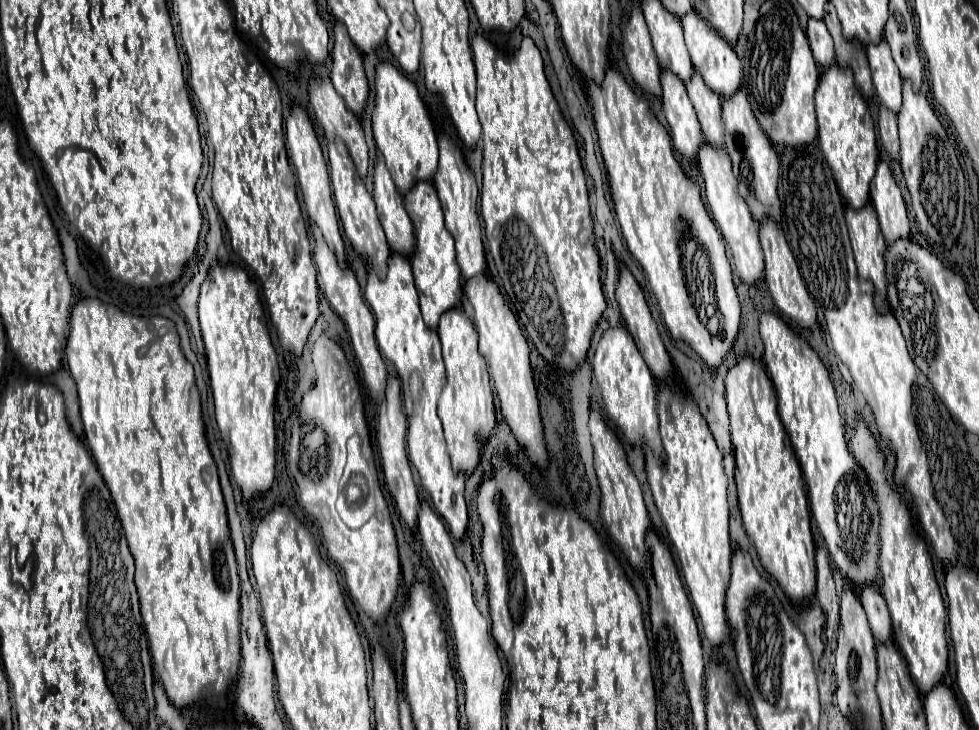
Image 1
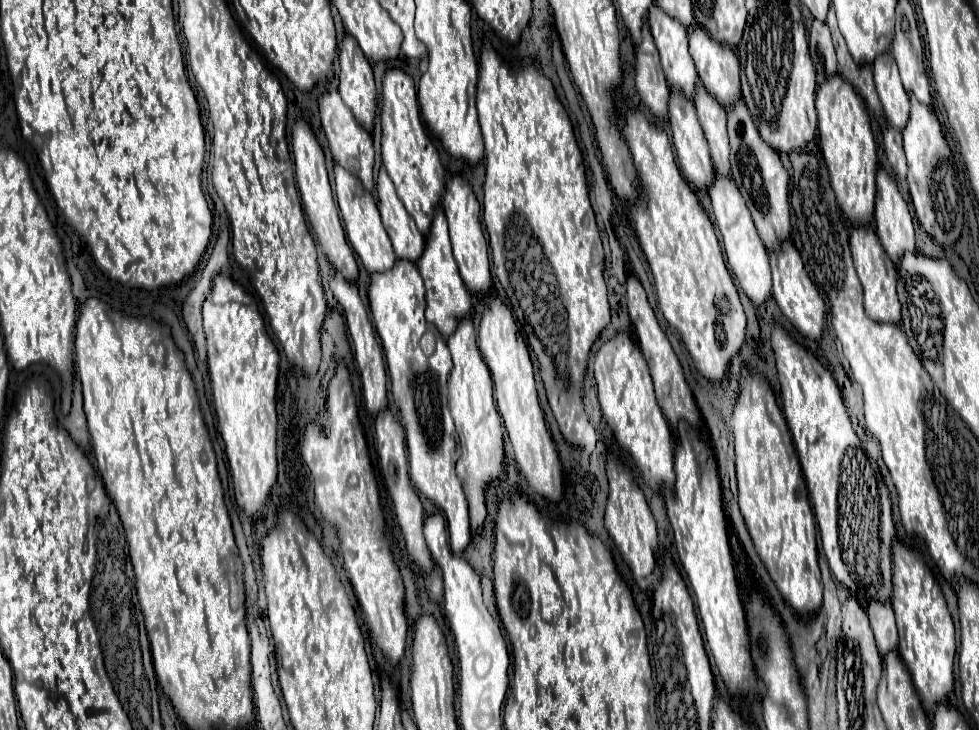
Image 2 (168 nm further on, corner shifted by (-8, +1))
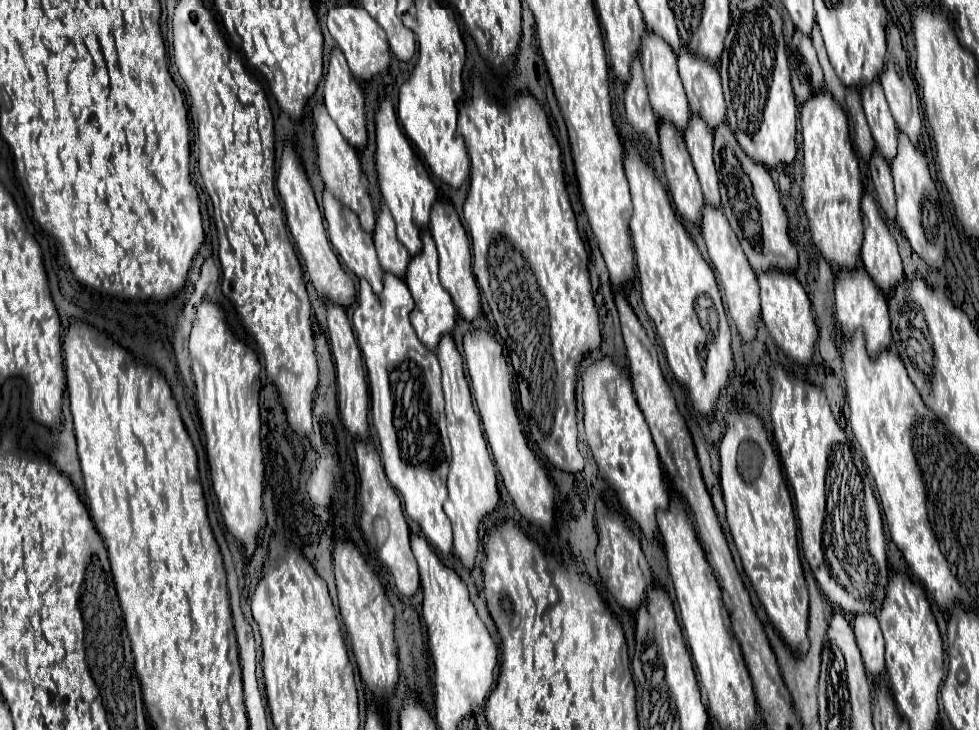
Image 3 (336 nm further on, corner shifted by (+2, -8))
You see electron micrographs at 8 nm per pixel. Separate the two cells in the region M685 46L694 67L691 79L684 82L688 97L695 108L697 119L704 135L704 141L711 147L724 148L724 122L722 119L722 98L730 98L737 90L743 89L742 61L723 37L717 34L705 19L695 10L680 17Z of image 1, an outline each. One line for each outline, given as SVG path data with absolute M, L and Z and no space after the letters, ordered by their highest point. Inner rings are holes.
M695 10L689 11L680 17L683 28L685 46L689 53L694 72L701 74L703 82L722 98L730 98L737 90L743 89L744 77L742 61L737 53L723 37L717 34L705 19L699 17Z
M693 72L684 82L688 97L695 108L704 141L711 147L724 148L724 122L722 119L722 97L711 91L703 82L701 74Z

